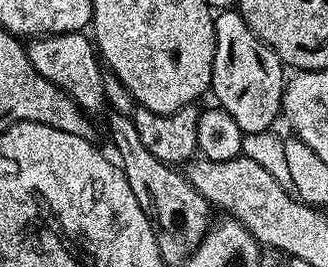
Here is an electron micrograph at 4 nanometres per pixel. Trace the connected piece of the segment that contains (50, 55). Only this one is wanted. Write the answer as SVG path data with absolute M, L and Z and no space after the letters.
M88 33L47 34L32 39L27 49L31 64L35 64L35 72L39 72L39 76L51 80L51 84L67 92L67 96L75 100L80 110L93 116L96 115L96 110L106 109L103 63Z

